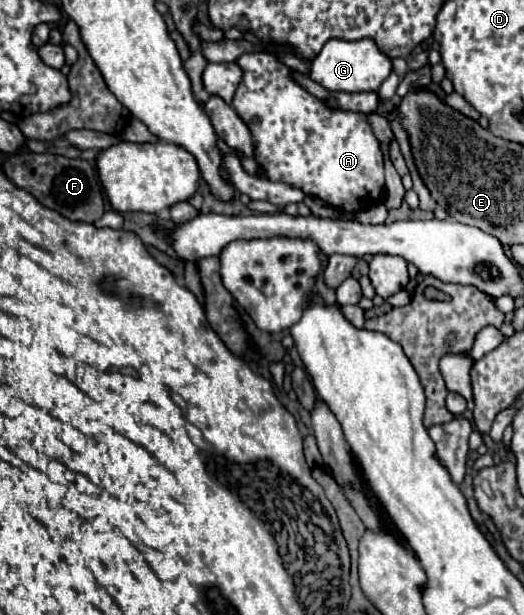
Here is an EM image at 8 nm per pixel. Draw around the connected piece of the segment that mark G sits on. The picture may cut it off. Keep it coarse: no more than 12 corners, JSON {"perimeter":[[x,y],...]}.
{"perimeter":[[330,39],[310,77],[332,93],[376,91],[392,61],[374,39]]}

